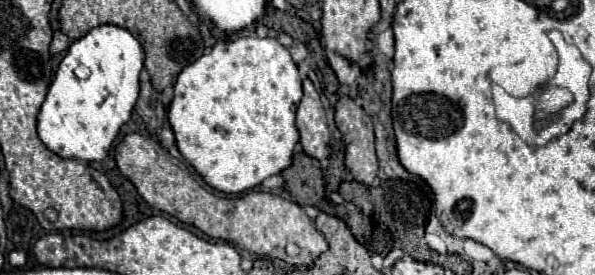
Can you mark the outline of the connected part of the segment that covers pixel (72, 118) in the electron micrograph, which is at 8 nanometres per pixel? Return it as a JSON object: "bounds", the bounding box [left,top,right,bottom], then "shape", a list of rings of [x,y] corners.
{"bounds":[38,25,144,161],"shape":[[[98,25],[76,39],[56,69],[46,101],[38,115],[42,143],[60,157],[102,161],[120,127],[130,119],[138,99],[138,77],[144,67],[144,49],[118,25]]]}

